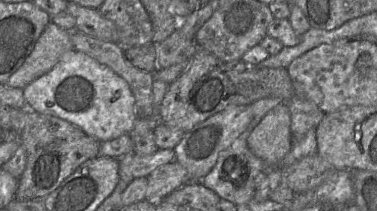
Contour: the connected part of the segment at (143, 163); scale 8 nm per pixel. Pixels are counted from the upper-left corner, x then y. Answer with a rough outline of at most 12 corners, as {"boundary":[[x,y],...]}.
{"boundary":[[173,149],[118,158],[119,177],[147,177],[175,160]]}

